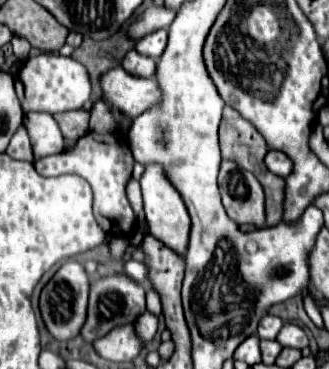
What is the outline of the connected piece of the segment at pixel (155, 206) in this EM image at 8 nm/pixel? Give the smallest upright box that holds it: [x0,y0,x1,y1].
[140,164,190,256]

